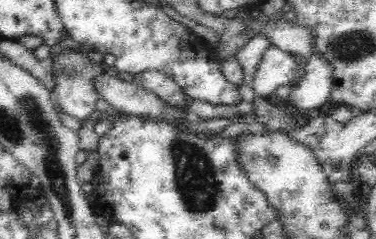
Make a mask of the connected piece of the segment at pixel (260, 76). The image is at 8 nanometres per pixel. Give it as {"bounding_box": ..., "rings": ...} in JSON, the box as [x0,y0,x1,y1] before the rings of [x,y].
{"bounding_box":[250,45,300,100],"rings":[[[269,45],[260,56],[250,78],[255,96],[269,100],[281,86],[293,84],[297,80],[300,68],[295,55]]]}

